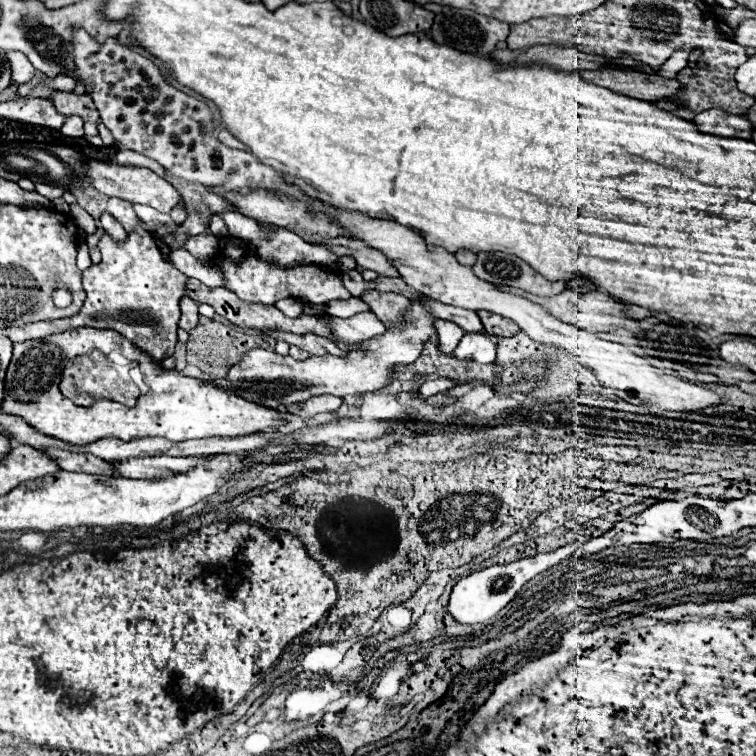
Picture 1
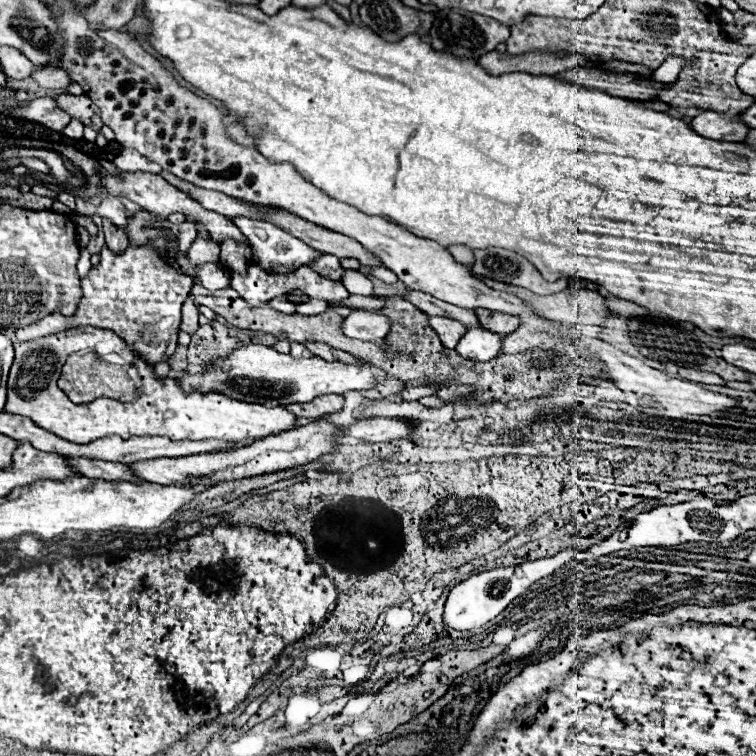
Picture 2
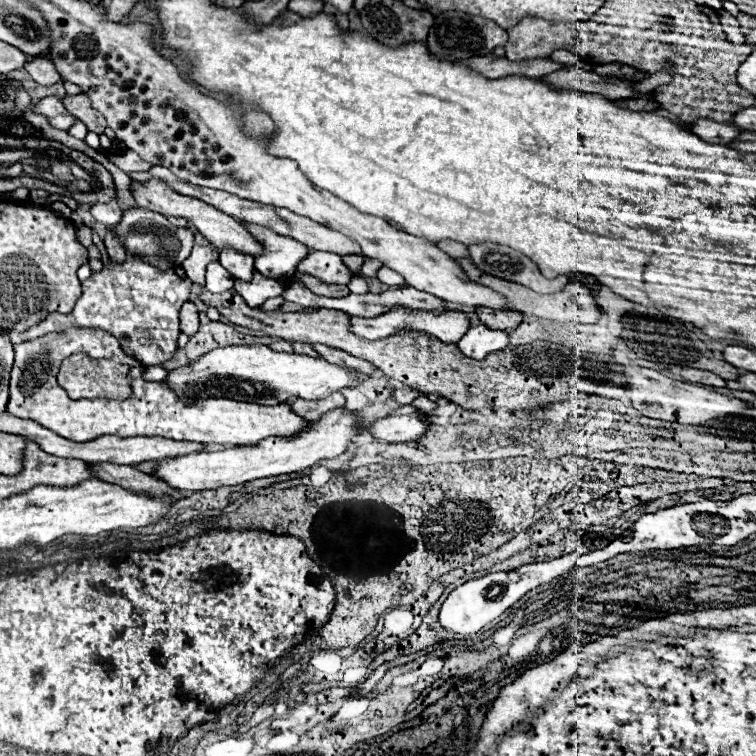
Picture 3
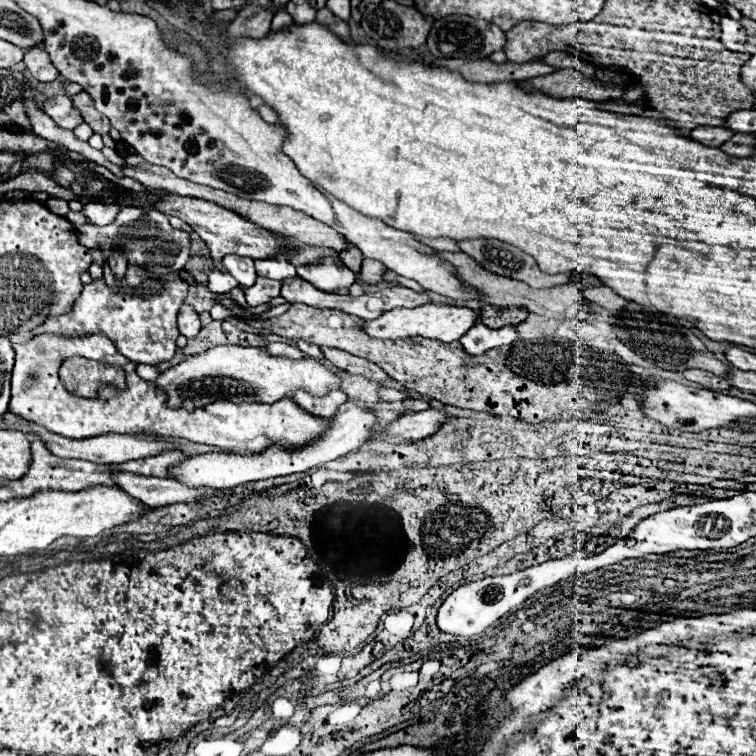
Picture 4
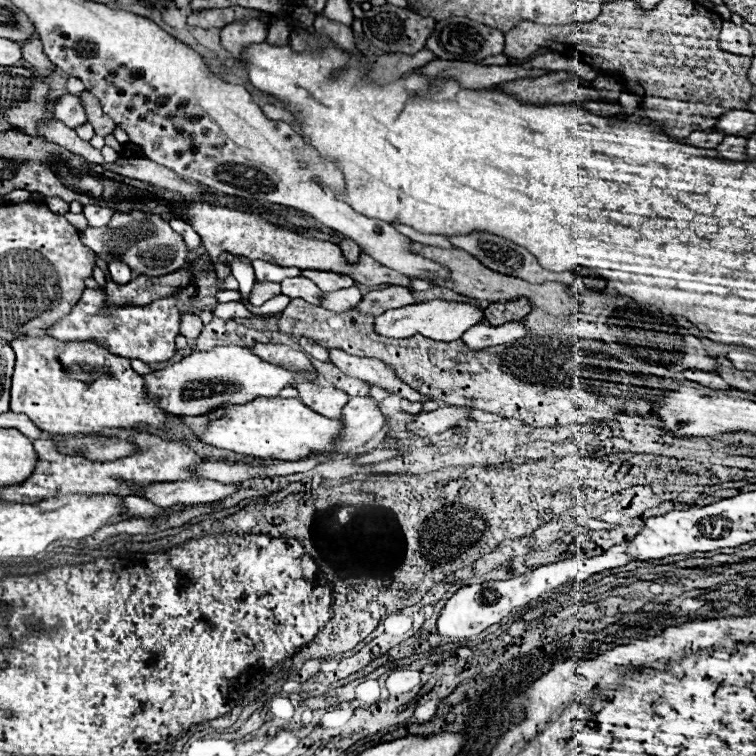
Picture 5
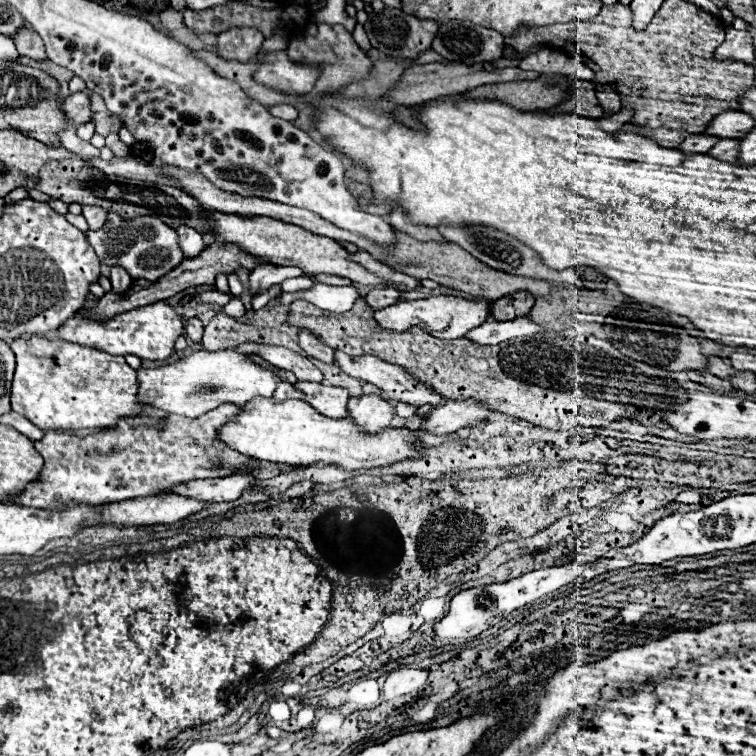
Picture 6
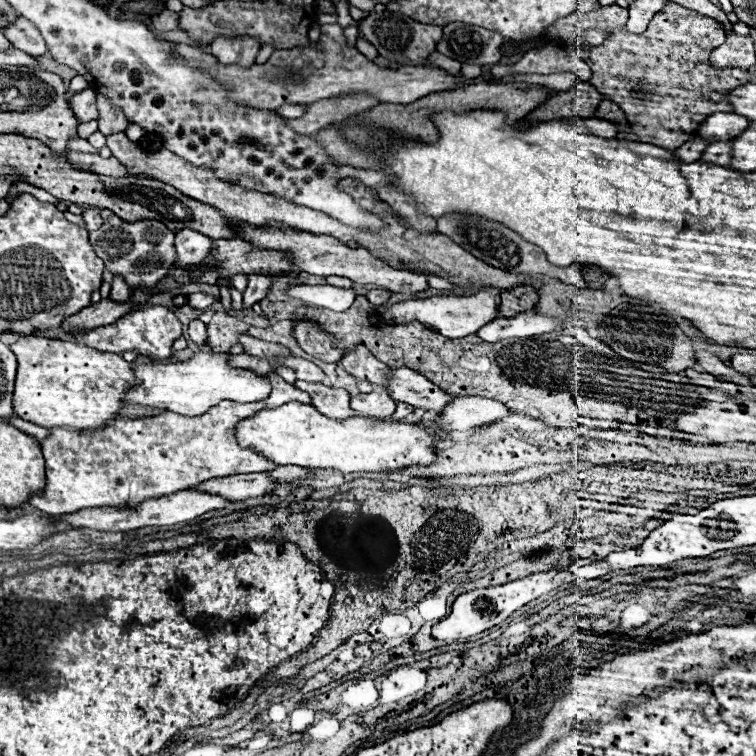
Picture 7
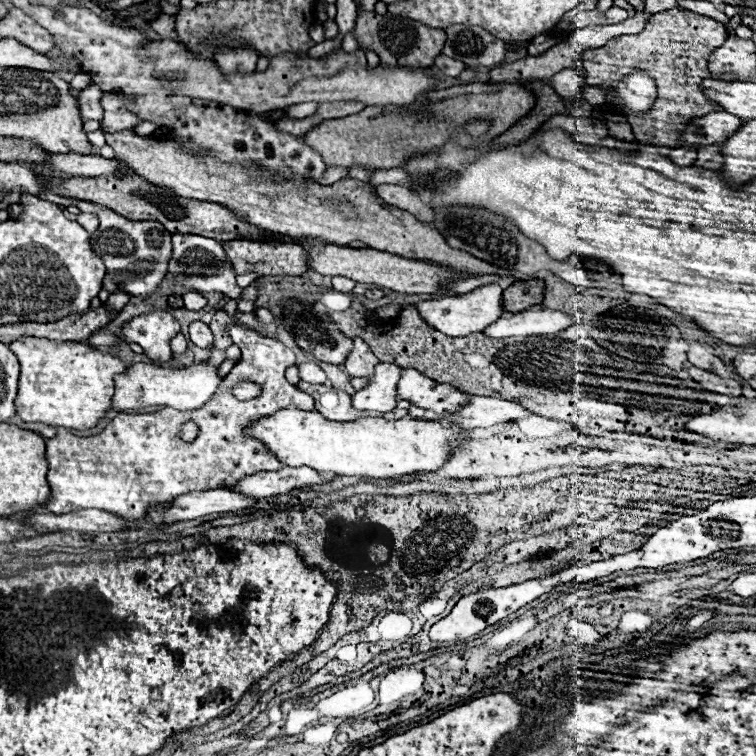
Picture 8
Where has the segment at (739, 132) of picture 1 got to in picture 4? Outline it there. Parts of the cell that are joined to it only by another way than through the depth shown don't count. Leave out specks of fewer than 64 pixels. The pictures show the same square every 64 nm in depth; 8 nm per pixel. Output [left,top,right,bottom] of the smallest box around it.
[690,126,734,146]

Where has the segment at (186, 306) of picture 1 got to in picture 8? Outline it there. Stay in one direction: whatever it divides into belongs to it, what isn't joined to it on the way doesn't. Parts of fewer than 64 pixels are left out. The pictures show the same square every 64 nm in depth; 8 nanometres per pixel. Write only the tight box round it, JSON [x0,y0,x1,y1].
[190,320,214,348]

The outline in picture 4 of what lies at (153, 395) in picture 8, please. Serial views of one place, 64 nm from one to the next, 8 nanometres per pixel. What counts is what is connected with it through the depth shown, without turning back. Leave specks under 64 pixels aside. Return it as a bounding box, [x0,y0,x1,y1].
[154,344,340,412]

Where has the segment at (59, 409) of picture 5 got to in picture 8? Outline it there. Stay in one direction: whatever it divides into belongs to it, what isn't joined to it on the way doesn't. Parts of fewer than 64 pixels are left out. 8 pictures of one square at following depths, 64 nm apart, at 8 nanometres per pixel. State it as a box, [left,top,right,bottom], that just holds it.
[10,338,126,430]

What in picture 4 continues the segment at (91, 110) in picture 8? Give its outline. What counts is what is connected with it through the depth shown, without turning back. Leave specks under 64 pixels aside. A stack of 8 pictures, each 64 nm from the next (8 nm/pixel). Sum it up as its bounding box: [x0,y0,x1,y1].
[42,96,82,130]

